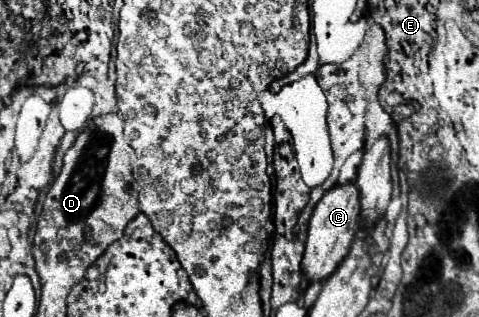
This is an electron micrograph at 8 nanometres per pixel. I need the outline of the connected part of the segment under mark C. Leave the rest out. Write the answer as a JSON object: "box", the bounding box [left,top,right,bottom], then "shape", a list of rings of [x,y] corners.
{"box":[301,183,361,283],"shape":[[[355,183],[333,187],[317,203],[313,217],[309,221],[305,255],[303,255],[303,261],[301,261],[301,273],[309,283],[325,281],[339,267],[339,263],[347,257],[349,247],[351,247],[355,233],[359,229],[359,215],[361,215],[359,191],[357,191]]]}

